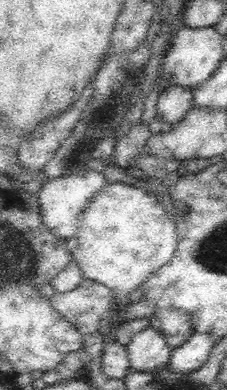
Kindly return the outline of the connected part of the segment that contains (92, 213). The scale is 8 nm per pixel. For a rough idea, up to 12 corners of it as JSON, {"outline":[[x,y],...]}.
{"outline":[[107,183],[77,222],[85,280],[128,295],[176,251],[164,201]]}

